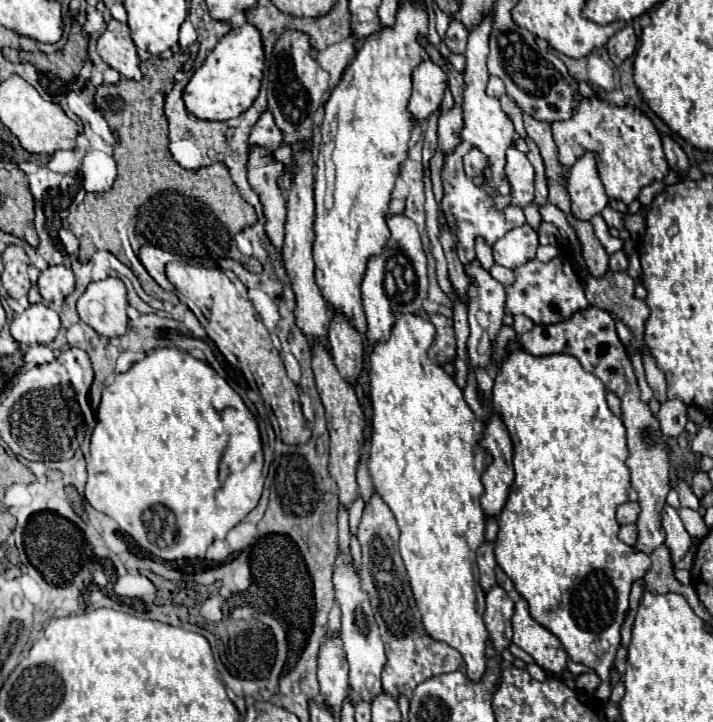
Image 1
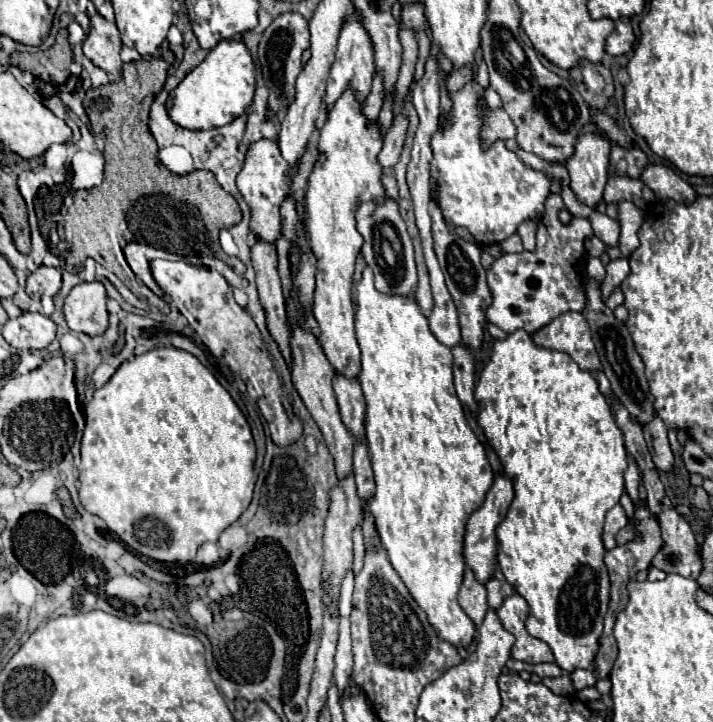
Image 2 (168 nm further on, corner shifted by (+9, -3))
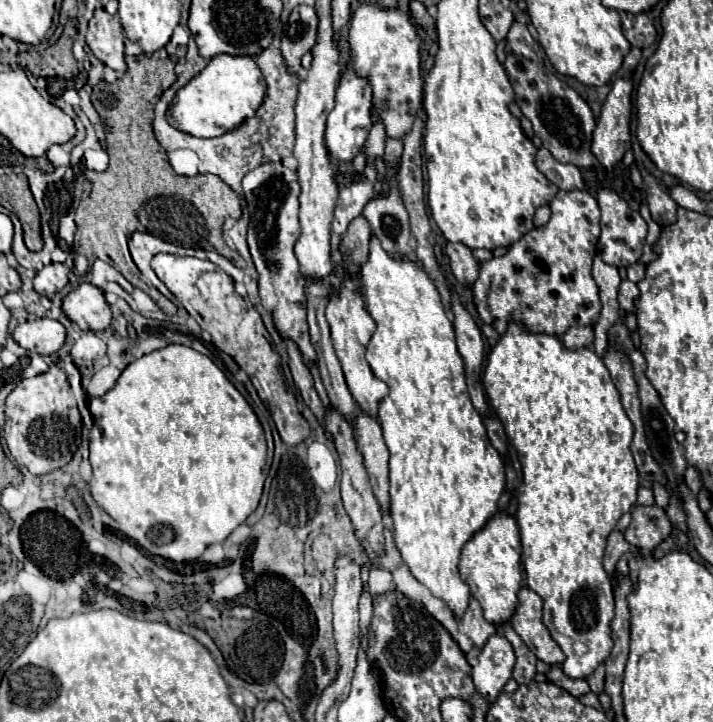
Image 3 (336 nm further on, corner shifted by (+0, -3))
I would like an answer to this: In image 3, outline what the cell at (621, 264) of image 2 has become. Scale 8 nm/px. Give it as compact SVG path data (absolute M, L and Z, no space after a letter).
M628 278L620 282L620 288L618 288L618 304L622 310L626 312L632 312L634 310L634 298L638 296L638 288L634 282L630 282Z

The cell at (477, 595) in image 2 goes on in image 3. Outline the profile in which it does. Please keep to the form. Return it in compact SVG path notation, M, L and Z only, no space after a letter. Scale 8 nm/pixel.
M472 596L470 604L464 612L464 618L458 620L458 630L466 636L470 636L474 640L476 646L484 646L486 640L498 632L496 624L490 624L484 616L482 616L482 608L478 604L478 600Z

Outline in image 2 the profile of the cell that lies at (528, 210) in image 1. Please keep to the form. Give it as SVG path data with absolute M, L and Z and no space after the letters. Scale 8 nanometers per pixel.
M515 233L499 244L504 253L520 253L524 250L520 236Z

